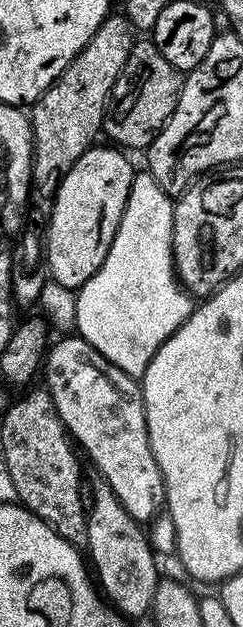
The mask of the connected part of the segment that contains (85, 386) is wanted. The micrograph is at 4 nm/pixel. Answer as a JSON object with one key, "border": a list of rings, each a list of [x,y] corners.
{"border":[[[60,339],[51,344],[46,355],[46,375],[48,383],[46,389],[52,394],[52,403],[69,436],[78,444],[79,450],[84,451],[92,458],[92,463],[97,467],[99,478],[105,479],[114,489],[118,501],[141,525],[147,524],[147,519],[152,519],[156,514],[161,514],[165,506],[164,478],[154,461],[154,453],[150,449],[150,437],[146,425],[144,412],[144,392],[141,384],[136,383],[120,367],[115,367],[109,356],[98,353],[85,339]]]}

